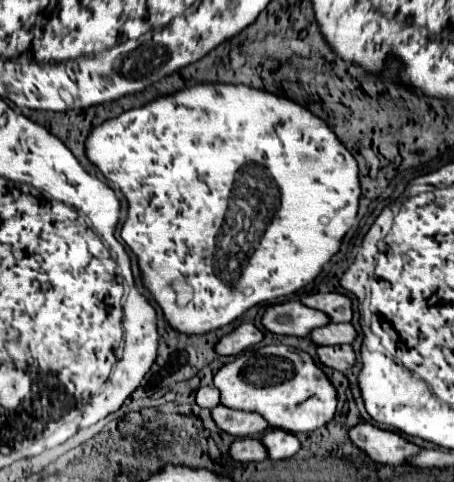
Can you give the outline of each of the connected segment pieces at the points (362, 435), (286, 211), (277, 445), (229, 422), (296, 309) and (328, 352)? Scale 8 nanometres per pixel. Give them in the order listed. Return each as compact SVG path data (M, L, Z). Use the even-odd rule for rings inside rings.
M358 422L354 428L348 430L348 436L356 448L360 448L364 454L380 464L398 466L404 464L408 456L420 452L418 446L410 444L396 432L378 428L370 422Z
M198 84L186 88L174 96L162 96L144 108L136 108L124 112L118 118L106 120L98 128L94 128L86 140L86 154L92 164L100 168L108 182L120 186L120 192L128 200L128 218L122 228L122 240L132 248L138 256L138 266L142 270L144 284L158 300L164 310L166 320L172 328L184 334L204 334L214 328L226 326L232 320L240 318L248 308L260 302L274 302L280 296L288 296L308 282L312 282L322 266L338 252L344 234L350 230L356 214L358 214L358 198L360 198L360 182L358 182L358 164L352 154L340 144L340 140L332 134L324 120L316 118L304 106L294 100L288 100L278 94L270 94L264 90L256 90L250 86L232 86L232 84ZM230 204L230 222L226 230L226 214ZM192 286L194 296L190 302L178 302L178 288Z
M278 428L266 432L260 438L260 442L264 444L270 460L284 460L294 456L300 450L300 440L294 434L286 430L278 430Z
M218 404L212 410L212 420L216 426L236 438L246 438L246 436L256 436L264 430L268 430L266 420L260 414L254 412L242 412L242 410L232 410L222 404Z
M296 300L272 304L262 314L262 326L272 334L282 336L308 336L316 326L328 324L328 316L312 310Z
M350 344L318 346L316 354L318 354L320 364L324 364L328 368L334 368L338 372L346 372L356 362L356 356L354 356L354 350L352 350Z

